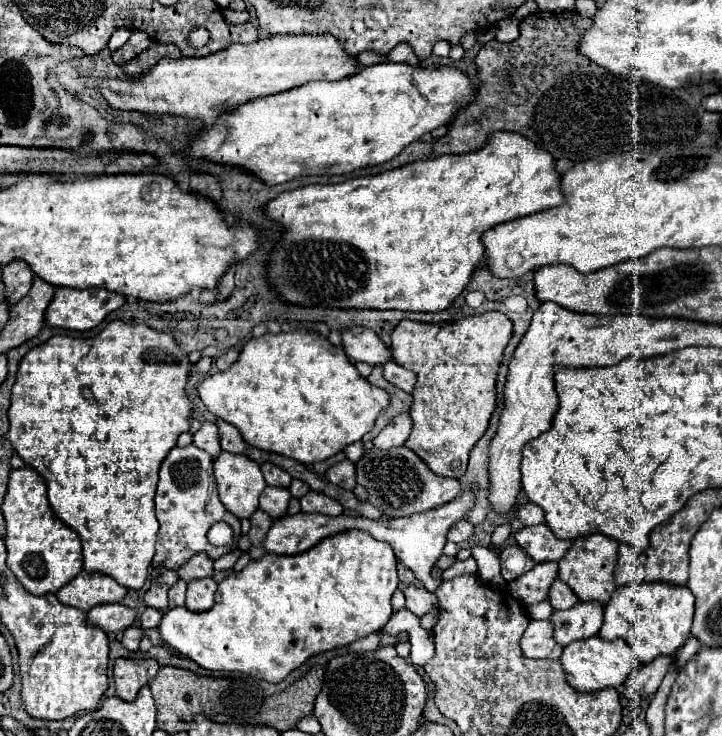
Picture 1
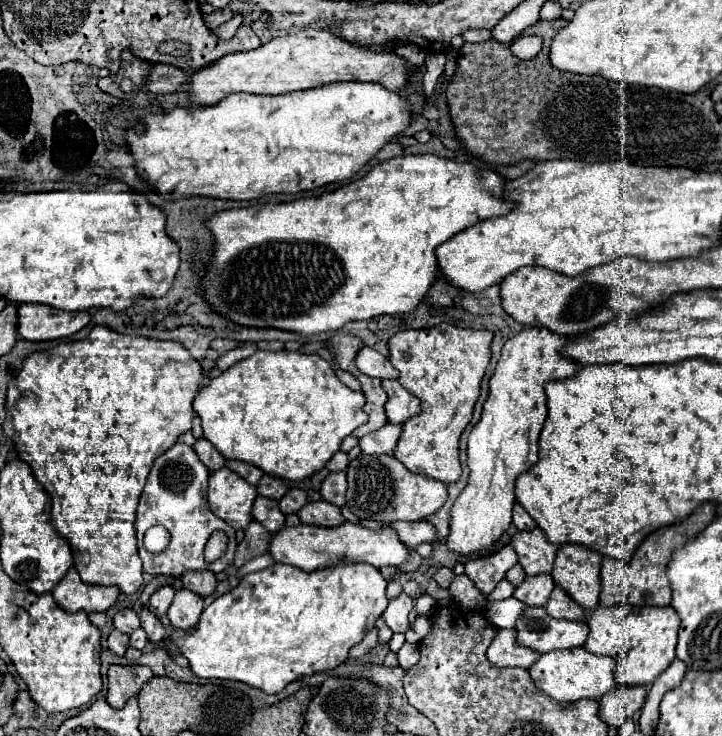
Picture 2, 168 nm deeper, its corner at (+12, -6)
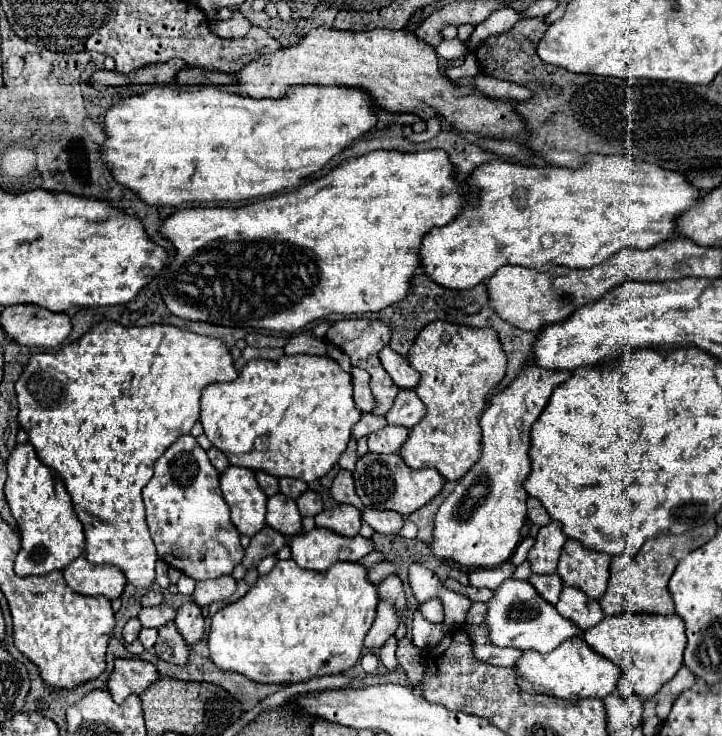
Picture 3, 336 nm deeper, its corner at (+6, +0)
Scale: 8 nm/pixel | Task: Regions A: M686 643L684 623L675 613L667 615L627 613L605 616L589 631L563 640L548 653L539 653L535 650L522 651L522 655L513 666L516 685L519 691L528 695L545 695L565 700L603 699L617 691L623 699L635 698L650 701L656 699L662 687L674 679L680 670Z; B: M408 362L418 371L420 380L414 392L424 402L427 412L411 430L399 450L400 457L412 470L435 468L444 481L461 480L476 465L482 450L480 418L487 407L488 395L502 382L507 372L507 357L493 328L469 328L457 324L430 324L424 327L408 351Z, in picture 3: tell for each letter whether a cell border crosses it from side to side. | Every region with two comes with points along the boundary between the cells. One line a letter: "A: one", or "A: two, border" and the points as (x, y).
A: two, border (582, 635), (590, 647), (609, 659), (617, 667), (620, 674), (616, 682), (616, 690)
B: one

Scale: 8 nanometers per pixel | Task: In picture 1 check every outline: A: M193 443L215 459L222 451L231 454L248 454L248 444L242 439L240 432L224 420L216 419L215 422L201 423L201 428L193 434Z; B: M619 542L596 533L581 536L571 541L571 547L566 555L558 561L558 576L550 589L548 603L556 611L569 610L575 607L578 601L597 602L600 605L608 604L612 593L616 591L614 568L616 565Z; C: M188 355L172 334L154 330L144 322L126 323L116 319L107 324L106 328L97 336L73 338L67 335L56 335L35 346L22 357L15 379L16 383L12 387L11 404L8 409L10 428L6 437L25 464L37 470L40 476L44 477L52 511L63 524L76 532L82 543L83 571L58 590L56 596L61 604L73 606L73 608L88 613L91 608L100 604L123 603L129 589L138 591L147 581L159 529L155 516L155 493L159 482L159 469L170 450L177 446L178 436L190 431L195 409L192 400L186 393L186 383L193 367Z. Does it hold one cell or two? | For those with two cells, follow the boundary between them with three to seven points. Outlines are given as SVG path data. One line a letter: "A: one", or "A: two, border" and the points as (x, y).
A: two, border (215, 422), (218, 428), (219, 444), (223, 450)
B: two, border (559, 576), (570, 588), (579, 600)
C: two, border (83, 571), (105, 573), (128, 589)

